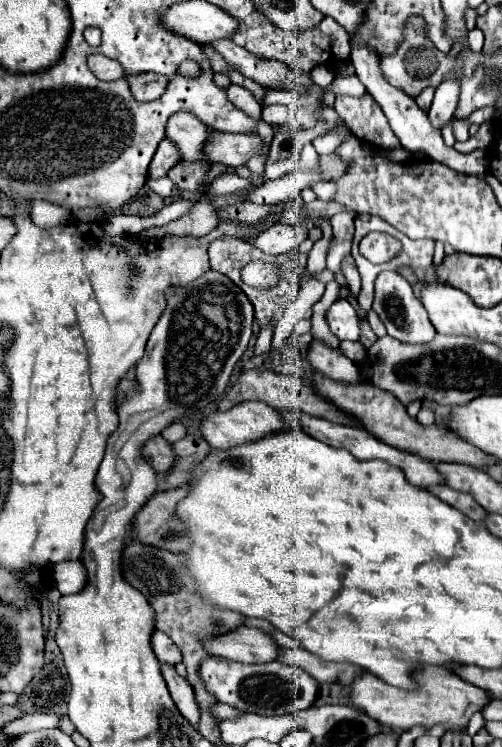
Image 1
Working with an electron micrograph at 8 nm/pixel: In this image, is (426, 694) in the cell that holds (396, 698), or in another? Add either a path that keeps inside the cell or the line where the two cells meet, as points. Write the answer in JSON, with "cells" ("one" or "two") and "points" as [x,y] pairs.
{"cells":"one","points":[[411,703]]}

